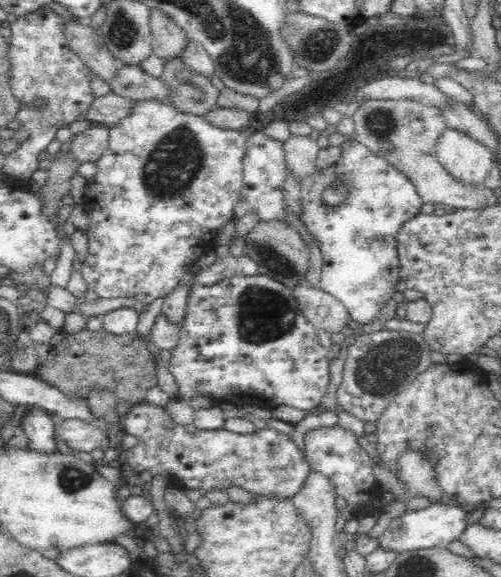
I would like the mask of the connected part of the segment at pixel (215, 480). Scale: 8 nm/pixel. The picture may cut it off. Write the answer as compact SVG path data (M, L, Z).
M148 402L128 406L121 425L123 433L138 438L137 444L127 451L126 463L133 470L159 476L167 486L181 491L200 490L200 496L213 488L227 491L236 486L256 496L292 499L312 471L291 438L269 427L255 429L251 434L235 434L223 427L201 430L193 424L175 422L166 407Z

